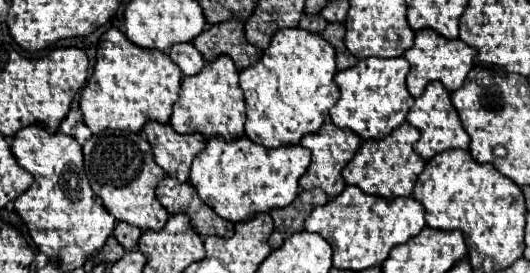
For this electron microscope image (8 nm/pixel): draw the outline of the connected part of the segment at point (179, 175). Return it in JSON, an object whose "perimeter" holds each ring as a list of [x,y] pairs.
{"perimeter":[[[156,121],[144,127],[144,135],[152,145],[154,161],[166,175],[186,183],[192,159],[206,147],[206,139],[200,135],[180,135],[168,123],[160,125]]]}

